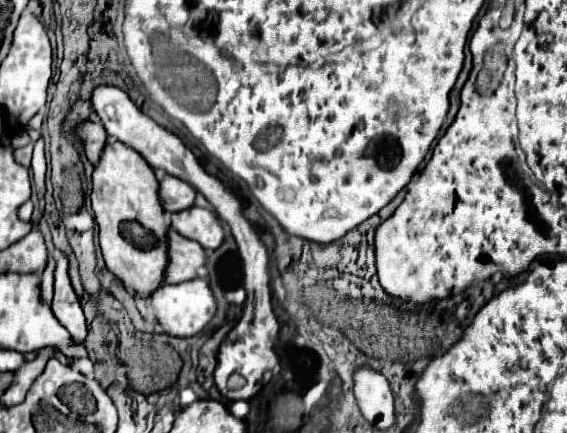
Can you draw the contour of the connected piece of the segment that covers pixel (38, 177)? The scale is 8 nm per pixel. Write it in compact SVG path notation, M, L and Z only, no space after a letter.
M43 138L35 144L33 160L31 160L31 172L33 172L33 184L39 198L39 208L43 210L43 194L45 194L45 152L43 152Z

